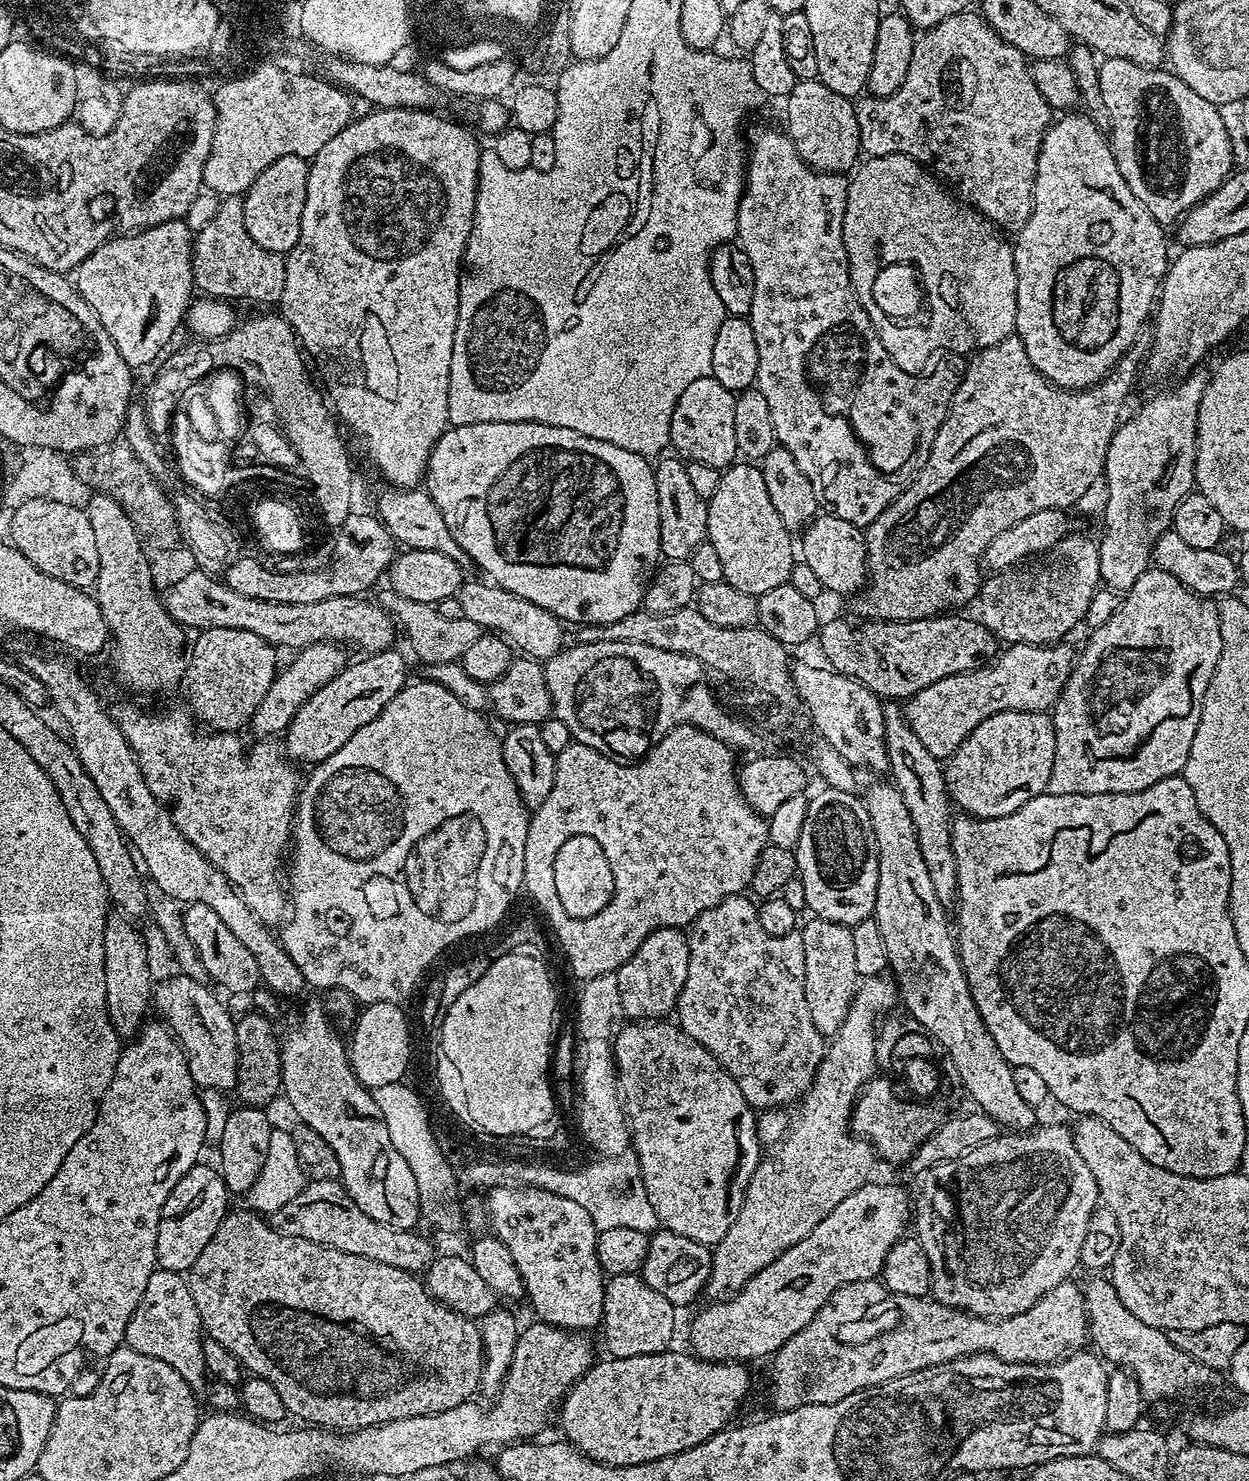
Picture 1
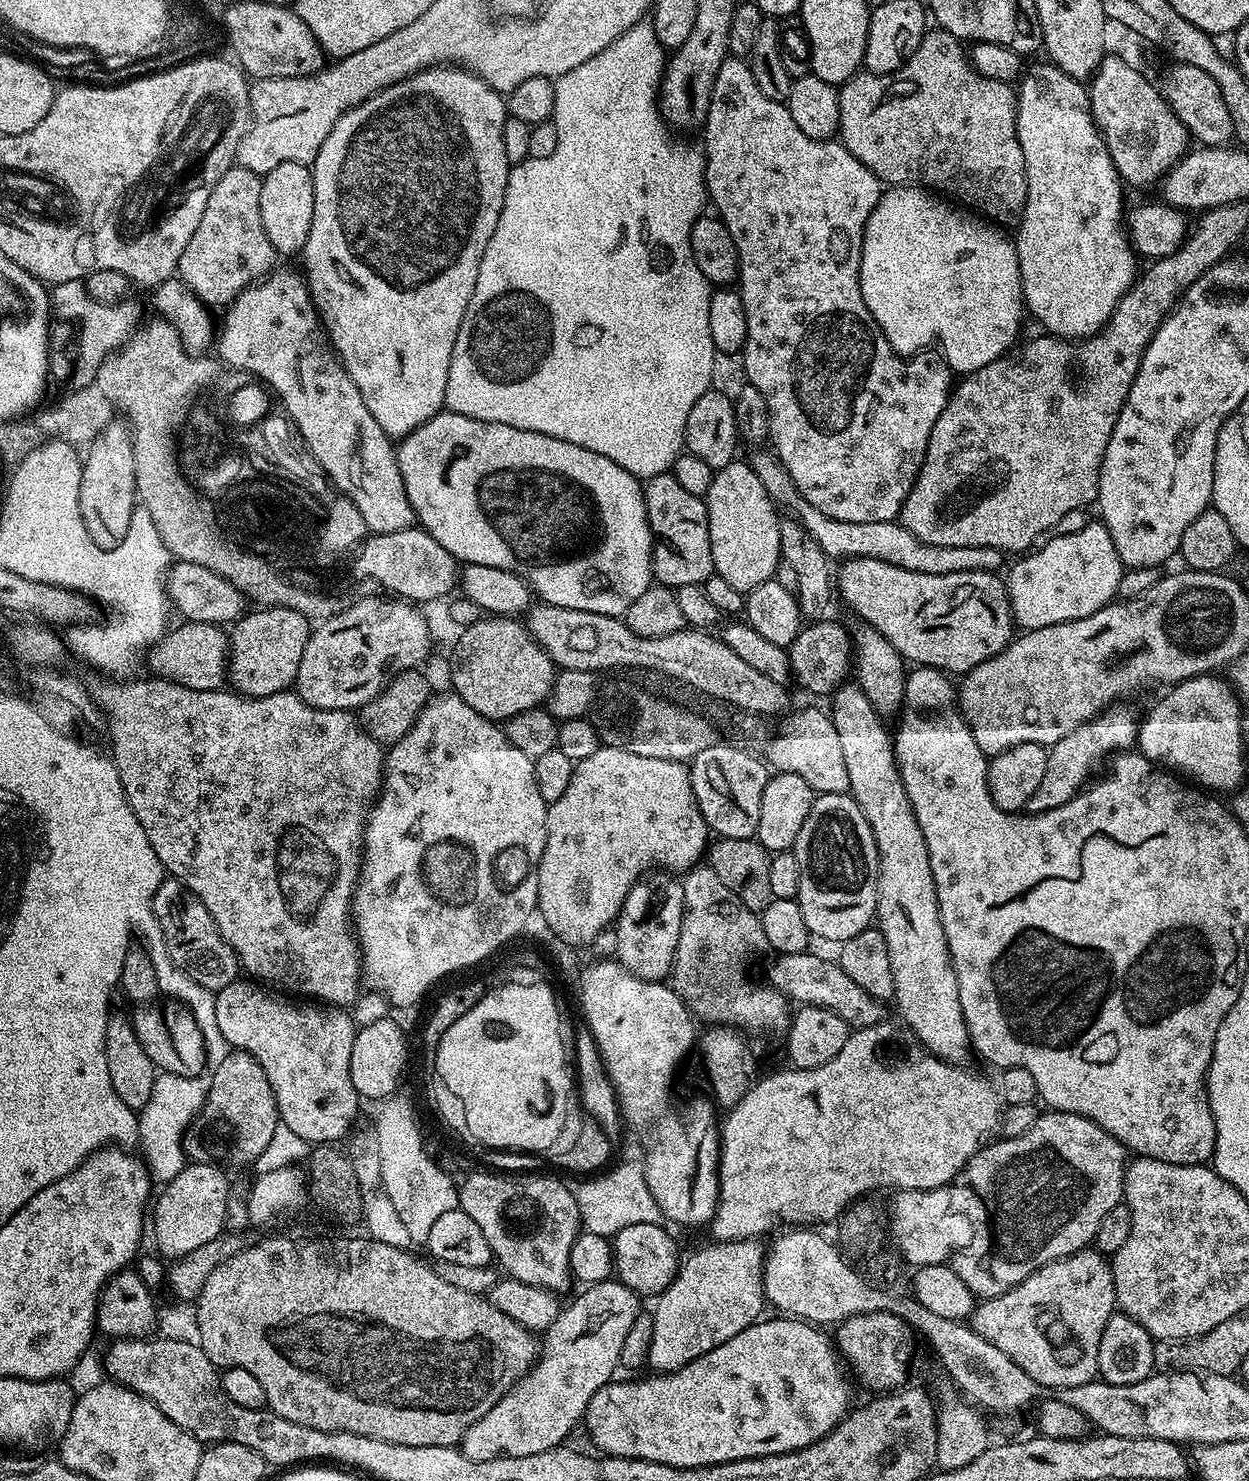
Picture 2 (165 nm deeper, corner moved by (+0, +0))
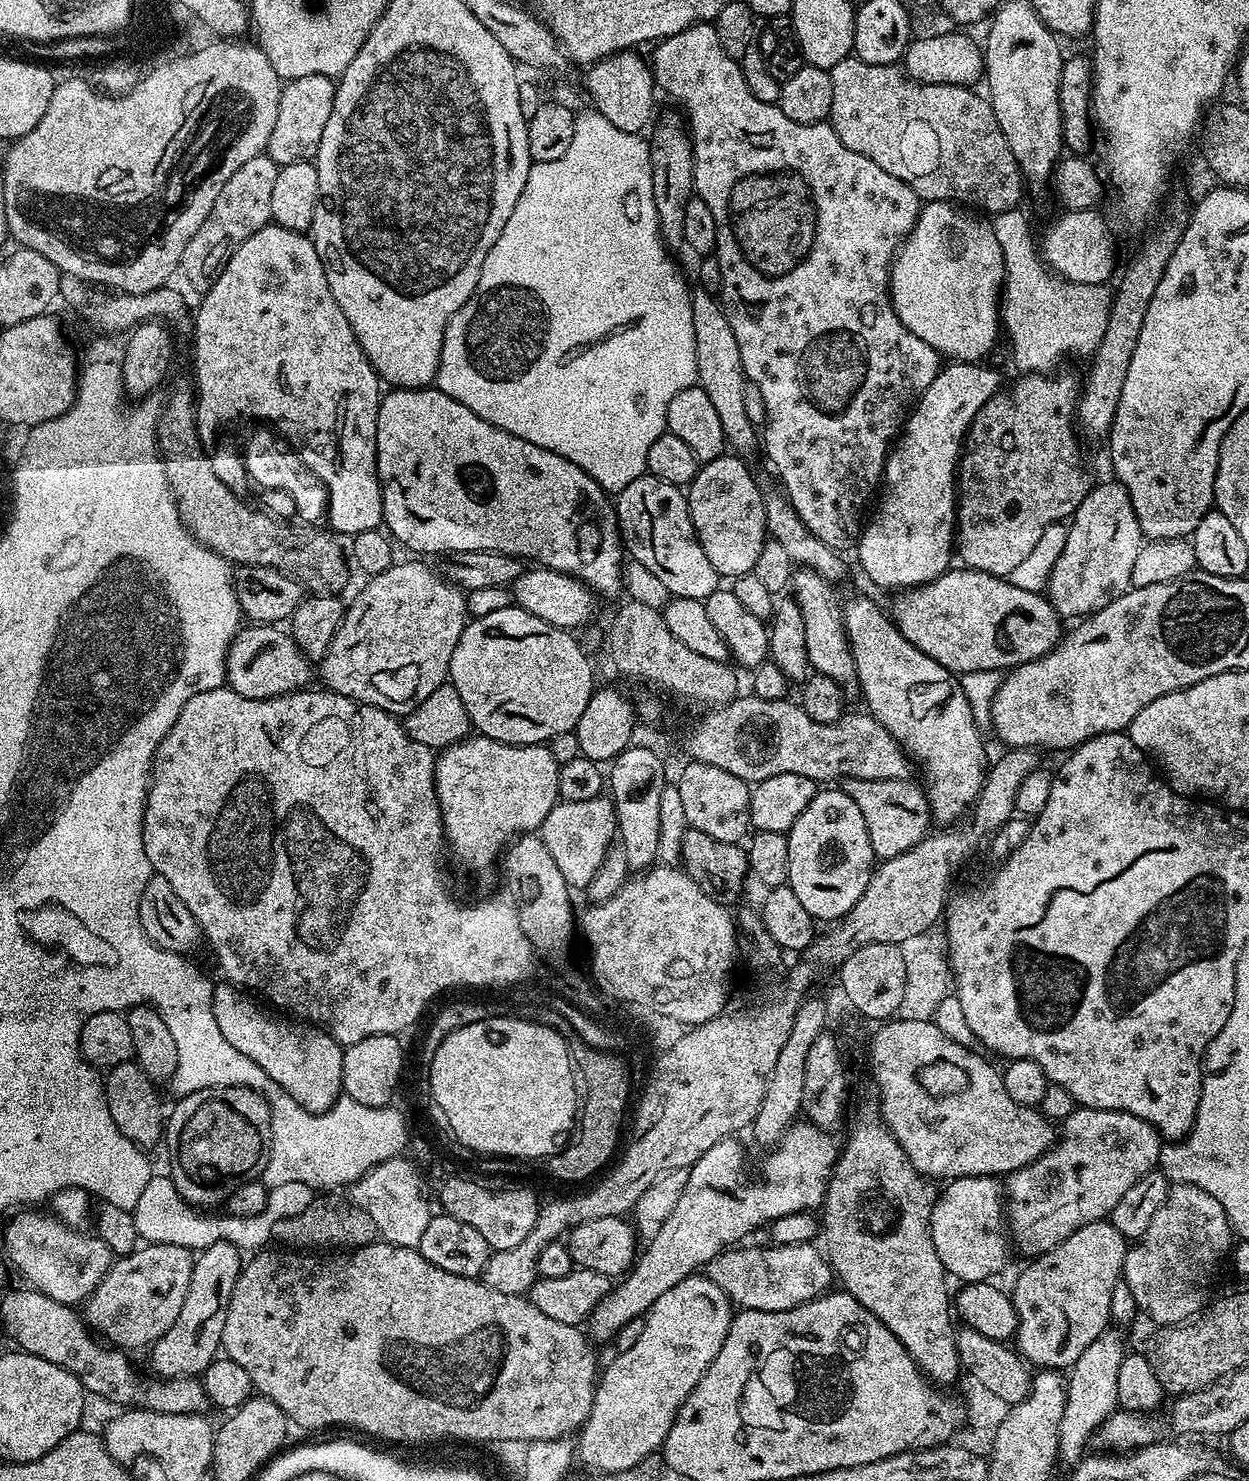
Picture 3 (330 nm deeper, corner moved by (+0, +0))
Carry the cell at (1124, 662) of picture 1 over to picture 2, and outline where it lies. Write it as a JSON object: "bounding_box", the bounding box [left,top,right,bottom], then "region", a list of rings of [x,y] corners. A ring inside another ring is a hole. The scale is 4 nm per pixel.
{"bounding_box":[1023,702,1140,814],"region":[[[1117,702],[1105,708],[1093,720],[1087,720],[1082,726],[1070,730],[1066,738],[1051,745],[1046,758],[1046,774],[1042,778],[1042,786],[1030,794],[1030,802],[1026,802],[1023,811],[1028,814],[1054,810],[1066,802],[1070,802],[1089,783],[1088,775],[1092,772],[1096,760],[1111,757],[1131,749],[1137,743],[1140,731],[1138,712],[1131,708],[1131,703]]]}

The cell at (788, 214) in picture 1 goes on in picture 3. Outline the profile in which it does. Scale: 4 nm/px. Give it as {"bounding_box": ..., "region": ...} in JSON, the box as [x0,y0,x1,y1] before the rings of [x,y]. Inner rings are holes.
{"bounding_box":[650,23,942,550],"region":[[[715,23],[691,24],[686,30],[659,41],[653,48],[656,49],[652,52],[652,58],[650,56],[650,67],[655,87],[661,93],[664,91],[674,103],[681,104],[676,106],[682,109],[688,134],[692,137],[696,183],[694,192],[699,200],[710,206],[710,214],[714,214],[714,258],[720,267],[718,296],[723,303],[726,318],[734,329],[738,351],[742,354],[744,375],[747,380],[754,382],[754,386],[758,386],[758,390],[762,390],[762,398],[766,402],[768,418],[762,425],[762,452],[768,455],[769,462],[776,467],[776,472],[784,483],[782,491],[788,497],[788,503],[794,506],[798,518],[802,518],[809,534],[818,538],[818,542],[826,542],[826,546],[844,550],[847,544],[855,545],[859,541],[862,531],[860,511],[867,506],[872,495],[872,499],[877,495],[881,487],[888,453],[900,429],[904,427],[913,404],[920,399],[926,386],[934,382],[942,367],[942,357],[934,350],[934,346],[922,342],[918,334],[910,334],[910,330],[902,326],[890,295],[890,265],[897,248],[916,225],[922,201],[918,194],[914,194],[914,190],[910,190],[910,186],[906,186],[906,182],[894,178],[894,174],[886,174],[886,170],[870,162],[870,158],[854,154],[850,146],[842,146],[831,123],[794,122],[786,118],[784,111],[777,105],[758,102],[758,98],[750,94],[741,61],[730,58],[726,50],[722,50]]]}

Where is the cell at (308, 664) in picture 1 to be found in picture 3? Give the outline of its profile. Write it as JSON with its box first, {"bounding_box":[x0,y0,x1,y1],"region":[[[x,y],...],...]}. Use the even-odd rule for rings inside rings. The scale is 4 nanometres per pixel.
{"bounding_box":[318,559,470,718],"region":[[[408,559],[412,560],[405,564],[394,562],[385,572],[367,581],[356,601],[347,605],[326,654],[318,660],[318,676],[324,679],[327,691],[381,708],[397,718],[407,716],[410,710],[426,702],[448,680],[454,646],[458,646],[458,638],[462,638],[462,630],[470,619],[468,601],[461,589],[449,584],[443,575],[435,576],[426,565],[416,561],[419,559]]]}

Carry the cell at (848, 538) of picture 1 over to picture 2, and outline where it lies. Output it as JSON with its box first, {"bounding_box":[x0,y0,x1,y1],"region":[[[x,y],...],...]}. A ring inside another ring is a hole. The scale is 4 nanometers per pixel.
{"bounding_box":[834,558,1014,674],"region":[[[854,558],[839,565],[834,584],[839,599],[841,596],[863,623],[878,630],[905,661],[916,666],[967,674],[1014,639],[1008,585],[995,572],[918,574],[890,566],[890,562],[878,562],[878,558]]]}

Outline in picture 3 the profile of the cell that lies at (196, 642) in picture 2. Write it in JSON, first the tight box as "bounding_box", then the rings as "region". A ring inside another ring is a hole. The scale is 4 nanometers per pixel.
{"bounding_box":[224,623,314,700],"region":[[[253,623],[241,627],[228,646],[228,657],[224,660],[224,674],[227,687],[242,694],[242,698],[269,700],[284,696],[288,692],[299,692],[309,687],[308,679],[314,676],[309,657],[304,655],[300,645],[287,631],[279,632],[271,624]]]}

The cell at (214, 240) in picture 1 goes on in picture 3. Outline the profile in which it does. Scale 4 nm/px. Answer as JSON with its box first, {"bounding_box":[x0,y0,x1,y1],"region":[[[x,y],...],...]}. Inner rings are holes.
{"bounding_box":[179,154,281,294],"region":[[[261,154],[250,158],[250,162],[238,166],[238,170],[230,174],[218,198],[214,198],[214,206],[210,206],[206,222],[198,226],[180,259],[179,271],[182,276],[184,272],[189,286],[197,288],[197,293],[203,294],[210,286],[214,286],[218,274],[222,274],[226,262],[230,262],[234,250],[238,250],[238,246],[242,246],[250,234],[270,223],[270,197],[274,195],[274,181],[278,179],[280,170],[281,165],[275,164],[266,154]]]}

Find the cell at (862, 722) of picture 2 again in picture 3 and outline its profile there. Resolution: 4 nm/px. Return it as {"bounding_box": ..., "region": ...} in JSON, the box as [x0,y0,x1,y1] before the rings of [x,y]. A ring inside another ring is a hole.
{"bounding_box":[791,567,856,696],"region":[[[797,567],[792,574],[791,597],[802,610],[802,622],[806,629],[806,654],[813,673],[832,679],[843,689],[843,695],[856,696],[856,663],[850,650],[848,635],[844,629],[844,608],[841,597],[836,597],[837,589],[809,568]]]}

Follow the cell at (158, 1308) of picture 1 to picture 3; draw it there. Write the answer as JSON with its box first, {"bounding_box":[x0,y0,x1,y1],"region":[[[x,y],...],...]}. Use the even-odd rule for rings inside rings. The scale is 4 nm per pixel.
{"bounding_box":[4,1210,114,1306],"region":[[[20,1210],[16,1217],[4,1228],[4,1256],[12,1263],[12,1268],[21,1276],[21,1281],[27,1282],[36,1291],[54,1298],[54,1302],[62,1302],[73,1306],[83,1305],[89,1294],[102,1282],[102,1278],[109,1272],[114,1263],[114,1255],[106,1242],[95,1234],[83,1236],[83,1231],[69,1228],[55,1215],[47,1211]]]}

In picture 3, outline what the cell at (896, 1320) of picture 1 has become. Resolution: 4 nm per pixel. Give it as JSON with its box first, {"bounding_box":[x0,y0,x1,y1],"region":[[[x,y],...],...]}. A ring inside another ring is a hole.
{"bounding_box":[1010,1219,1130,1370],"region":[[[1107,1219],[1095,1220],[1082,1230],[1074,1230],[1070,1238],[1066,1238],[1049,1252],[1035,1257],[1020,1272],[1016,1285],[1010,1288],[1012,1305],[1018,1314],[1018,1326],[1014,1337],[1015,1347],[1021,1357],[1029,1365],[1040,1370],[1068,1370],[1072,1363],[1080,1357],[1082,1350],[1098,1338],[1110,1324],[1110,1297],[1114,1294],[1114,1286],[1121,1283],[1124,1275],[1124,1259],[1130,1247],[1118,1230]]]}

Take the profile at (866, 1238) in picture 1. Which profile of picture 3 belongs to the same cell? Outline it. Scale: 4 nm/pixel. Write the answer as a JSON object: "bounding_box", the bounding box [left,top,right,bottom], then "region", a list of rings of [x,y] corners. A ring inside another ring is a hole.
{"bounding_box":[932,1176,1010,1282],"region":[[[963,1176],[947,1181],[944,1193],[935,1197],[932,1205],[932,1237],[934,1250],[942,1258],[945,1273],[954,1275],[960,1282],[988,1282],[992,1275],[1008,1260],[1010,1236],[1006,1231],[1006,1204],[1002,1199],[1002,1184],[995,1176]]]}

